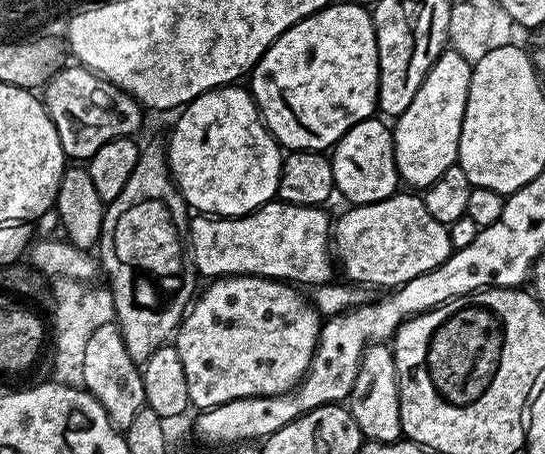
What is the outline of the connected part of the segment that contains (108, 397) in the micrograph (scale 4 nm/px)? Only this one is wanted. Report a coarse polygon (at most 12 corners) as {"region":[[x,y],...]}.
{"region":[[116,323],[99,326],[83,387],[118,430],[147,407],[141,368]]}

